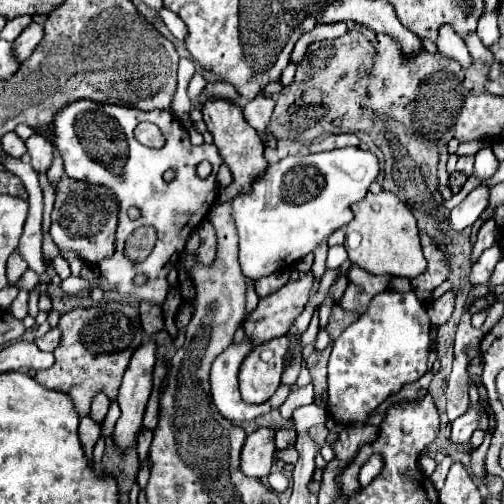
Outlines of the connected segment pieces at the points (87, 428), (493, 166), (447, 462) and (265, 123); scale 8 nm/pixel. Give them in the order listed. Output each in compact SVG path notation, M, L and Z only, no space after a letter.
M89 416L81 418L79 424L79 442L83 444L83 452L87 456L87 460L93 464L93 446L99 440L101 434L101 426L97 422L93 422Z
M483 146L477 154L475 154L475 172L481 178L491 178L497 172L497 158L491 152L489 146Z
M450 456L444 457L437 462L437 467L433 474L430 476L433 485L437 490L440 490L445 483L448 471L452 465L452 459Z
M271 96L255 98L243 106L245 120L257 130L257 134L261 136L263 142L265 142L265 130L269 128L269 120L273 114L273 106L275 106L275 100Z

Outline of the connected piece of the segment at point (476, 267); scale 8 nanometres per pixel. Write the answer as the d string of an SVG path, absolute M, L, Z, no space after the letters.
M498 244L486 249L471 268L470 283L474 281L474 283L486 285L496 264L502 257L503 251Z

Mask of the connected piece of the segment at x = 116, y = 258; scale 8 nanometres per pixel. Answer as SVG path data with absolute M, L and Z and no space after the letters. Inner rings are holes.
M75 100L75 104L63 108L63 112L55 116L55 130L51 134L55 134L51 142L59 150L59 156L63 158L67 176L111 188L121 204L117 242L115 242L117 248L111 258L99 262L99 274L109 284L113 284L113 288L119 294L133 294L139 300L151 304L163 304L169 290L167 274L171 266L179 260L187 236L199 226L199 222L205 220L207 212L215 204L217 198L215 174L223 164L219 150L213 144L211 146L201 144L205 148L195 148L189 142L189 134L181 124L181 120L165 110L143 112L137 108L123 108L115 104L95 104L93 100ZM143 120L153 122L155 126L159 126L163 134L167 134L167 144L161 150L139 148L143 144L137 142L133 130ZM203 160L209 160L213 166L211 176L205 180L201 180L195 172L197 164ZM169 168L177 170L173 182L163 180L163 174ZM131 206L137 206L143 212L139 220L131 220L127 216L127 210ZM139 226L153 226L157 230L157 244L145 262L135 264L123 254L123 246L127 236ZM137 274L147 276L147 282L143 286L135 286L133 280Z

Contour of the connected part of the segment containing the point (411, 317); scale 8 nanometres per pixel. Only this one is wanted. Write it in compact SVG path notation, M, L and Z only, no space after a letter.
M387 290L375 296L369 310L345 328L333 344L329 358L329 414L341 422L365 422L391 394L419 380L427 372L429 332L427 308L413 292Z

